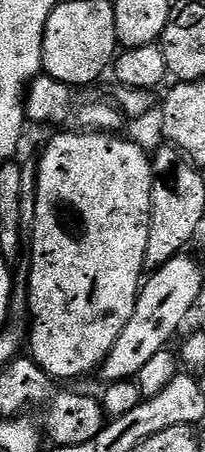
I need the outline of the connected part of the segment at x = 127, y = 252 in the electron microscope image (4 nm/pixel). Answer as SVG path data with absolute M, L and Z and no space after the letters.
M77 132L81 134L57 134L45 146L41 154L41 162L37 167L37 195L35 196L35 224L31 228L33 234L33 267L27 270L29 275L29 313L31 315L31 333L27 338L27 346L31 357L42 370L46 370L54 380L61 378L81 378L98 369L111 352L115 340L119 340L119 332L127 328L127 320L131 320L131 312L135 312L137 295L143 285L145 270L145 253L147 252L147 236L149 235L149 217L151 216L151 188L153 187L153 163L150 155L145 155L141 146L128 142L125 138L117 138L113 132Z

